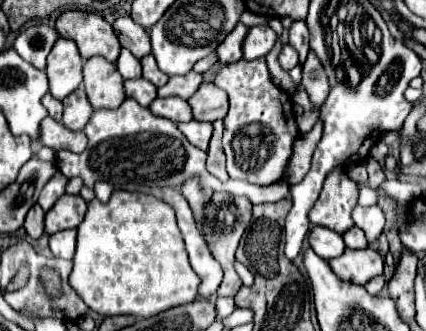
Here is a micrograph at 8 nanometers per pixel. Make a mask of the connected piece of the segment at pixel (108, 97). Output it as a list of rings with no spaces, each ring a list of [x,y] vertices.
[[[90,57],[84,65],[84,85],[88,101],[94,109],[116,109],[126,99],[124,95],[124,79],[118,73],[116,65],[102,59]]]

